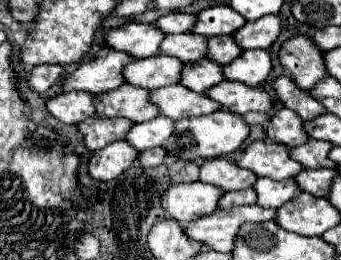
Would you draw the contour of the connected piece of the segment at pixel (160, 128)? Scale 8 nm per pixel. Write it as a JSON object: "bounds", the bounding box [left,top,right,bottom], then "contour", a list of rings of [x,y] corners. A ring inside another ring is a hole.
{"bounds":[126,115,176,151],"contour":[[[164,115],[148,121],[148,123],[138,123],[132,127],[132,131],[128,133],[126,141],[132,143],[138,151],[146,151],[152,147],[160,147],[164,145],[164,141],[172,135],[176,121],[166,119]]]}

